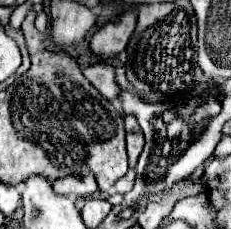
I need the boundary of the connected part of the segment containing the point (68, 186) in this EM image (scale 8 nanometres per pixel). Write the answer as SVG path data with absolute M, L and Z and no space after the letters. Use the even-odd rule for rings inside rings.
M92 174L84 176L84 178L60 178L56 182L52 182L52 188L56 194L62 194L62 196L68 196L72 200L76 198L90 198L98 186L96 186L96 180L92 178Z

